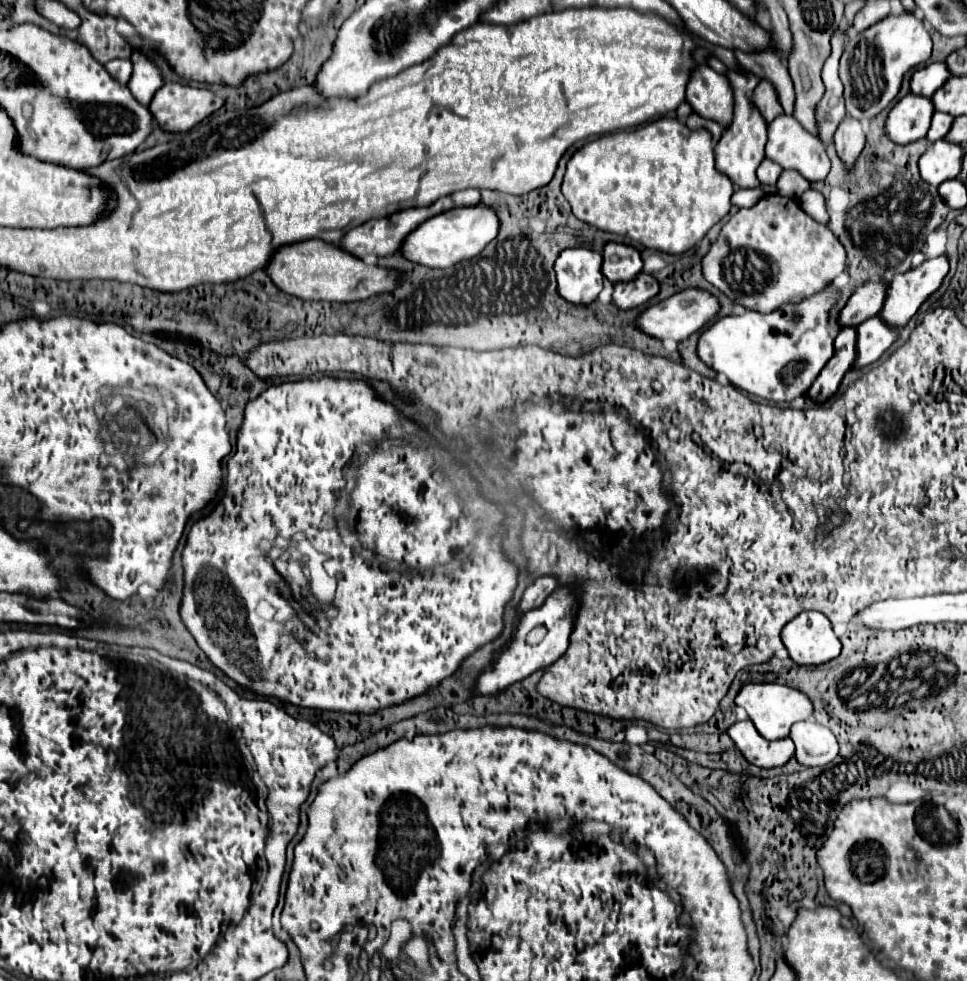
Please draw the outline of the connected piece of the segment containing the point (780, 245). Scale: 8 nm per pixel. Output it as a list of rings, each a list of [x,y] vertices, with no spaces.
[[[778,193],[764,195],[752,209],[740,209],[720,231],[702,259],[708,283],[734,303],[772,313],[782,303],[800,303],[822,291],[846,267],[846,251],[826,225],[808,217],[800,205]]]

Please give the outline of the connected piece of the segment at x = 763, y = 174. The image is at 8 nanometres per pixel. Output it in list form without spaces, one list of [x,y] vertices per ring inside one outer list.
[[[764,159],[758,167],[758,179],[762,181],[762,185],[776,185],[778,177],[780,177],[780,167],[776,167],[776,163]]]

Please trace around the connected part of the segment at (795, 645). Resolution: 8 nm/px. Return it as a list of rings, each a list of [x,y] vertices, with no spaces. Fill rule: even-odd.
[[[802,611],[782,629],[782,643],[798,665],[822,665],[836,659],[842,651],[826,615]]]

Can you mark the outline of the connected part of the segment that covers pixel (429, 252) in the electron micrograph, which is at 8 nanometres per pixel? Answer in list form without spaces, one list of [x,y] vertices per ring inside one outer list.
[[[482,203],[476,207],[460,207],[460,209],[450,209],[440,215],[430,217],[424,221],[416,231],[412,231],[400,245],[398,253],[414,263],[420,263],[424,267],[432,269],[446,269],[452,267],[460,261],[476,257],[498,233],[498,217],[492,209],[486,209]]]

